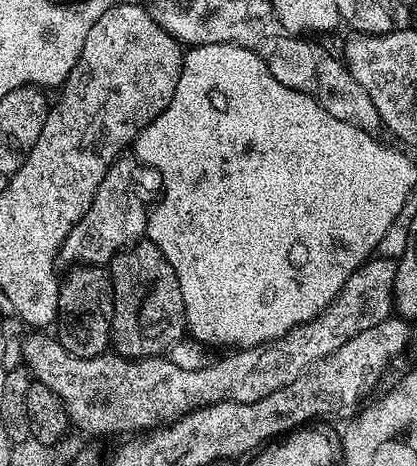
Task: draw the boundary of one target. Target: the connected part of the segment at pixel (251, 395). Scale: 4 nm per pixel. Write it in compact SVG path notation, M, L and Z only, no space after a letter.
M369 258L358 271L350 274L346 286L338 293L330 307L315 316L309 324L290 330L282 338L271 340L269 344L260 344L257 348L233 351L225 360L217 364L207 363L198 369L182 369L169 358L150 356L147 360L129 360L119 354L105 354L94 358L78 358L62 347L51 335L28 334L24 340L24 360L29 373L39 383L50 386L54 394L64 403L71 427L88 436L120 436L125 434L148 434L161 429L181 416L186 416L197 408L206 408L209 404L230 402L245 404L258 402L258 398L267 398L274 390L298 382L302 374L324 360L338 346L346 346L350 338L378 326L378 322L387 320L394 312L394 282L396 281L395 259Z

